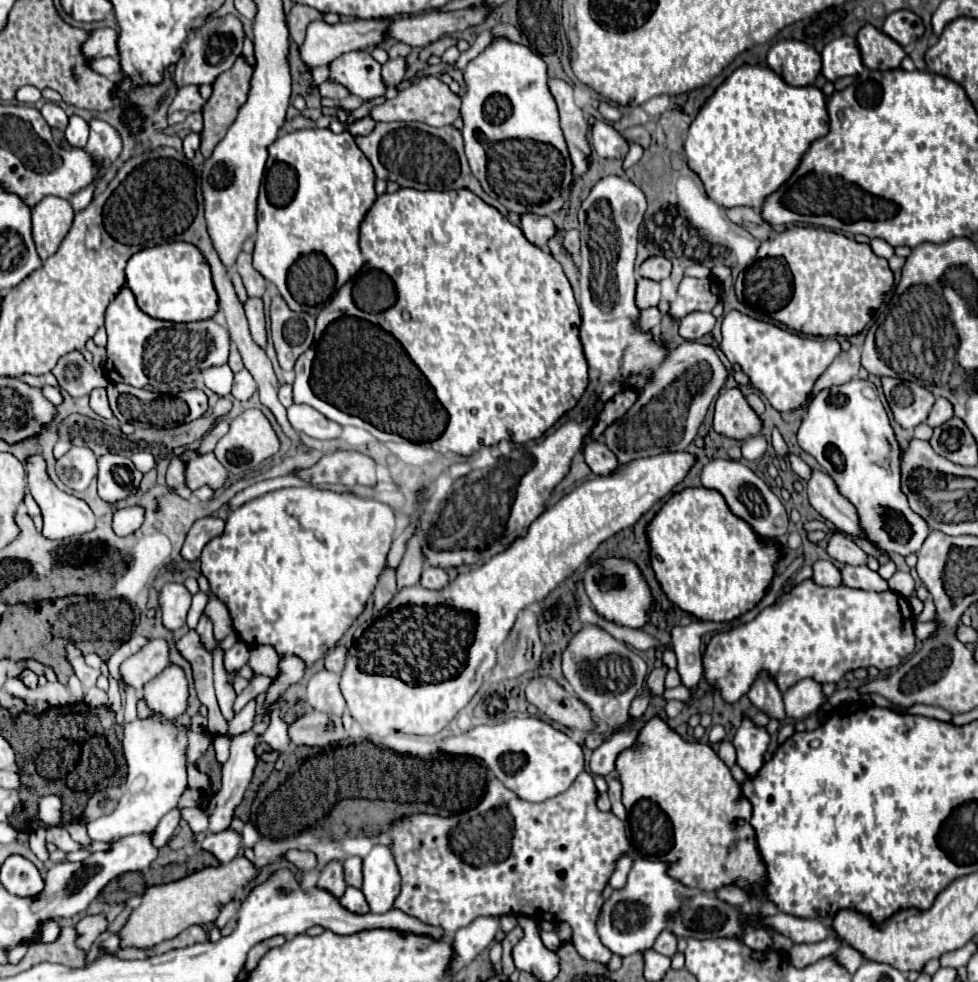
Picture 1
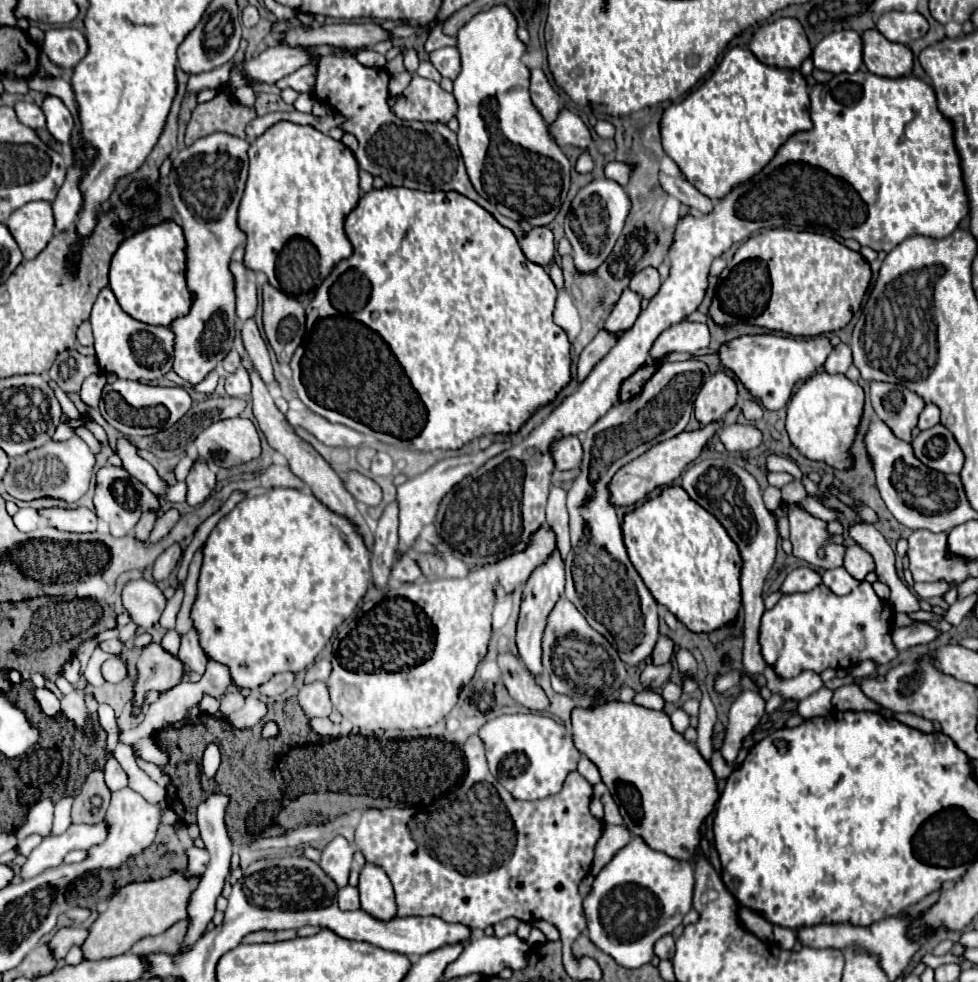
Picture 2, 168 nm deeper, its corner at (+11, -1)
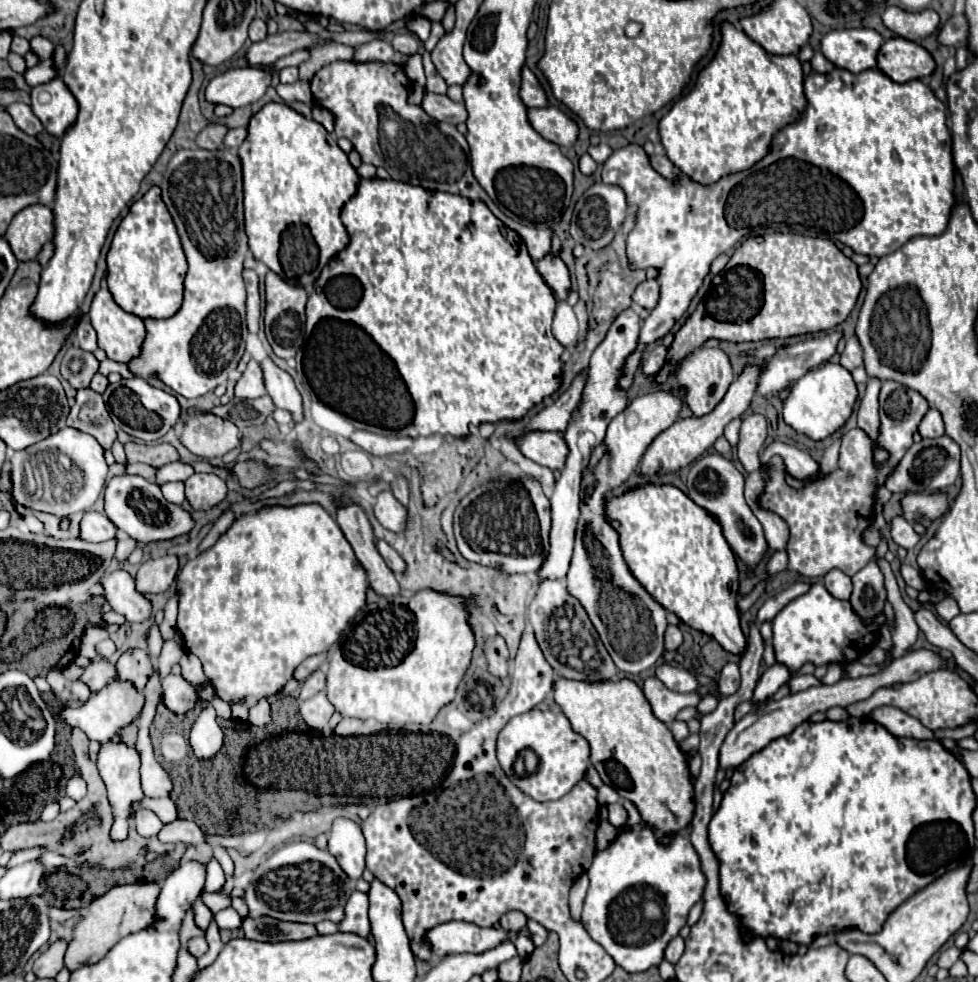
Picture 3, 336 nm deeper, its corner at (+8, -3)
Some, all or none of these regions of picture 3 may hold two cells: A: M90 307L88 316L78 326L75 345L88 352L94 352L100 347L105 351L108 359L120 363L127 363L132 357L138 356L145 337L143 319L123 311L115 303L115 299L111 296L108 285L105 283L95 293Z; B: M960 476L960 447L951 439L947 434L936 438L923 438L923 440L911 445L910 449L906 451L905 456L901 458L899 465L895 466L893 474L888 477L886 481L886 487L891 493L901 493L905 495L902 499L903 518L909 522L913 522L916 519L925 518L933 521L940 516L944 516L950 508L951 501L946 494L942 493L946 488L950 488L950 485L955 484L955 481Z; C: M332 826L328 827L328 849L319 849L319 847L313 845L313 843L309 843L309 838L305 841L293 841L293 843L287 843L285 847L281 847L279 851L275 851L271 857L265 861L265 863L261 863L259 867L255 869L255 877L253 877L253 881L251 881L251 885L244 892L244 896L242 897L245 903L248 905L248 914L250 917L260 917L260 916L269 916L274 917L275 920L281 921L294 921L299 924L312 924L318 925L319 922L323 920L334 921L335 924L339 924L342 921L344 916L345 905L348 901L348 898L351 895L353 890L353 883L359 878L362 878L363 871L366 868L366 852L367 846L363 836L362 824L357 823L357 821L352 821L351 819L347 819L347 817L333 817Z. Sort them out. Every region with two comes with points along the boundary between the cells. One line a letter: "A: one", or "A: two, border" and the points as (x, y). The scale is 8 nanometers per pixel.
A: two, border (87, 317), (95, 331), (98, 346)
B: two, border (941, 491), (933, 493), (925, 491), (908, 492), (903, 494)
C: two, border (328, 849), (342, 870), (353, 882)

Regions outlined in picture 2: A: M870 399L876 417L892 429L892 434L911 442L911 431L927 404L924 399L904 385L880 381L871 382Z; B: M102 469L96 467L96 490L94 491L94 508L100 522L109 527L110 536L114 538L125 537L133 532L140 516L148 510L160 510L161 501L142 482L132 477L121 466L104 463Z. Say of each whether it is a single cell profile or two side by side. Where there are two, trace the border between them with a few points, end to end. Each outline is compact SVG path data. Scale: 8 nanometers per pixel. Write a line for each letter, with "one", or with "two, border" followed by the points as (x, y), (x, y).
A: one
B: one

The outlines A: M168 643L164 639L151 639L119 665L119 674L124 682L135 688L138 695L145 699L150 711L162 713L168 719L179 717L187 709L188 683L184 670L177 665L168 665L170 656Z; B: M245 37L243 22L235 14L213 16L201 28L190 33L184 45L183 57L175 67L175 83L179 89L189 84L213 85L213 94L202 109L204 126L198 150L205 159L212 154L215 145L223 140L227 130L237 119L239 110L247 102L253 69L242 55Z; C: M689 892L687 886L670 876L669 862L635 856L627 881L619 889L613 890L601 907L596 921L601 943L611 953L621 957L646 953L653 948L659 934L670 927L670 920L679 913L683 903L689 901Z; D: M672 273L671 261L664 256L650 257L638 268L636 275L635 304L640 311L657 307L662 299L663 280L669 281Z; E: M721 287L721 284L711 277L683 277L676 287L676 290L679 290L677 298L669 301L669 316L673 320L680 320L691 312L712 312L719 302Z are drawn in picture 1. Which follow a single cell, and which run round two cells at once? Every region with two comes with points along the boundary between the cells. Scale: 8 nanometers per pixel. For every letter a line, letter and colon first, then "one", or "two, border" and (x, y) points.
A: two, border (168, 665), (142, 688), (140, 694)
B: two, border (242, 55), (213, 82), (213, 85)
C: one
D: two, border (637, 274), (650, 279), (662, 284)
E: one

